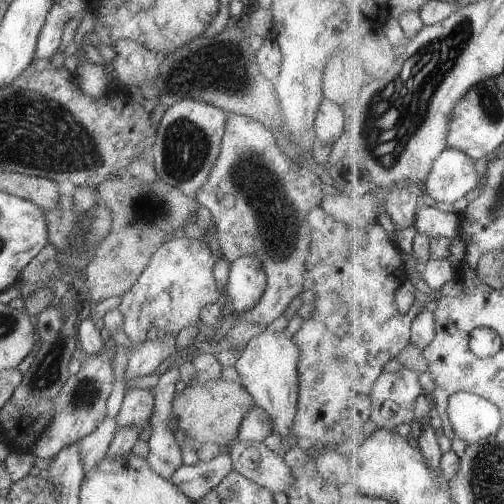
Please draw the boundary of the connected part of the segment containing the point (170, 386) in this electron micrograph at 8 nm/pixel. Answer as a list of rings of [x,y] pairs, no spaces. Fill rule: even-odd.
[[[178,366],[170,367],[161,374],[154,388],[155,409],[150,417],[151,436],[149,453],[145,458],[152,470],[162,478],[171,480],[172,474],[183,464],[180,446],[171,427],[172,403],[175,397],[175,384],[181,379]]]

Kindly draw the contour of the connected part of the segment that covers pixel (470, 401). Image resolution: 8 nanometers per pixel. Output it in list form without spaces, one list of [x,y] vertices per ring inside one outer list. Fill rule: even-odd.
[[[462,391],[451,398],[449,406],[455,431],[468,442],[495,435],[503,427],[503,412],[491,400]]]

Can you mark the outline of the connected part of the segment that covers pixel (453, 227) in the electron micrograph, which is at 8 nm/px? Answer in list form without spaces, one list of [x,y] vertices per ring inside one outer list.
[[[422,206],[417,214],[416,228],[418,234],[429,237],[441,238],[450,237],[455,239],[461,233],[461,215],[439,210],[436,207]]]

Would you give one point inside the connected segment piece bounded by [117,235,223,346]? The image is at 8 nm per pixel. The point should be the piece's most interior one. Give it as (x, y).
(178, 282)

